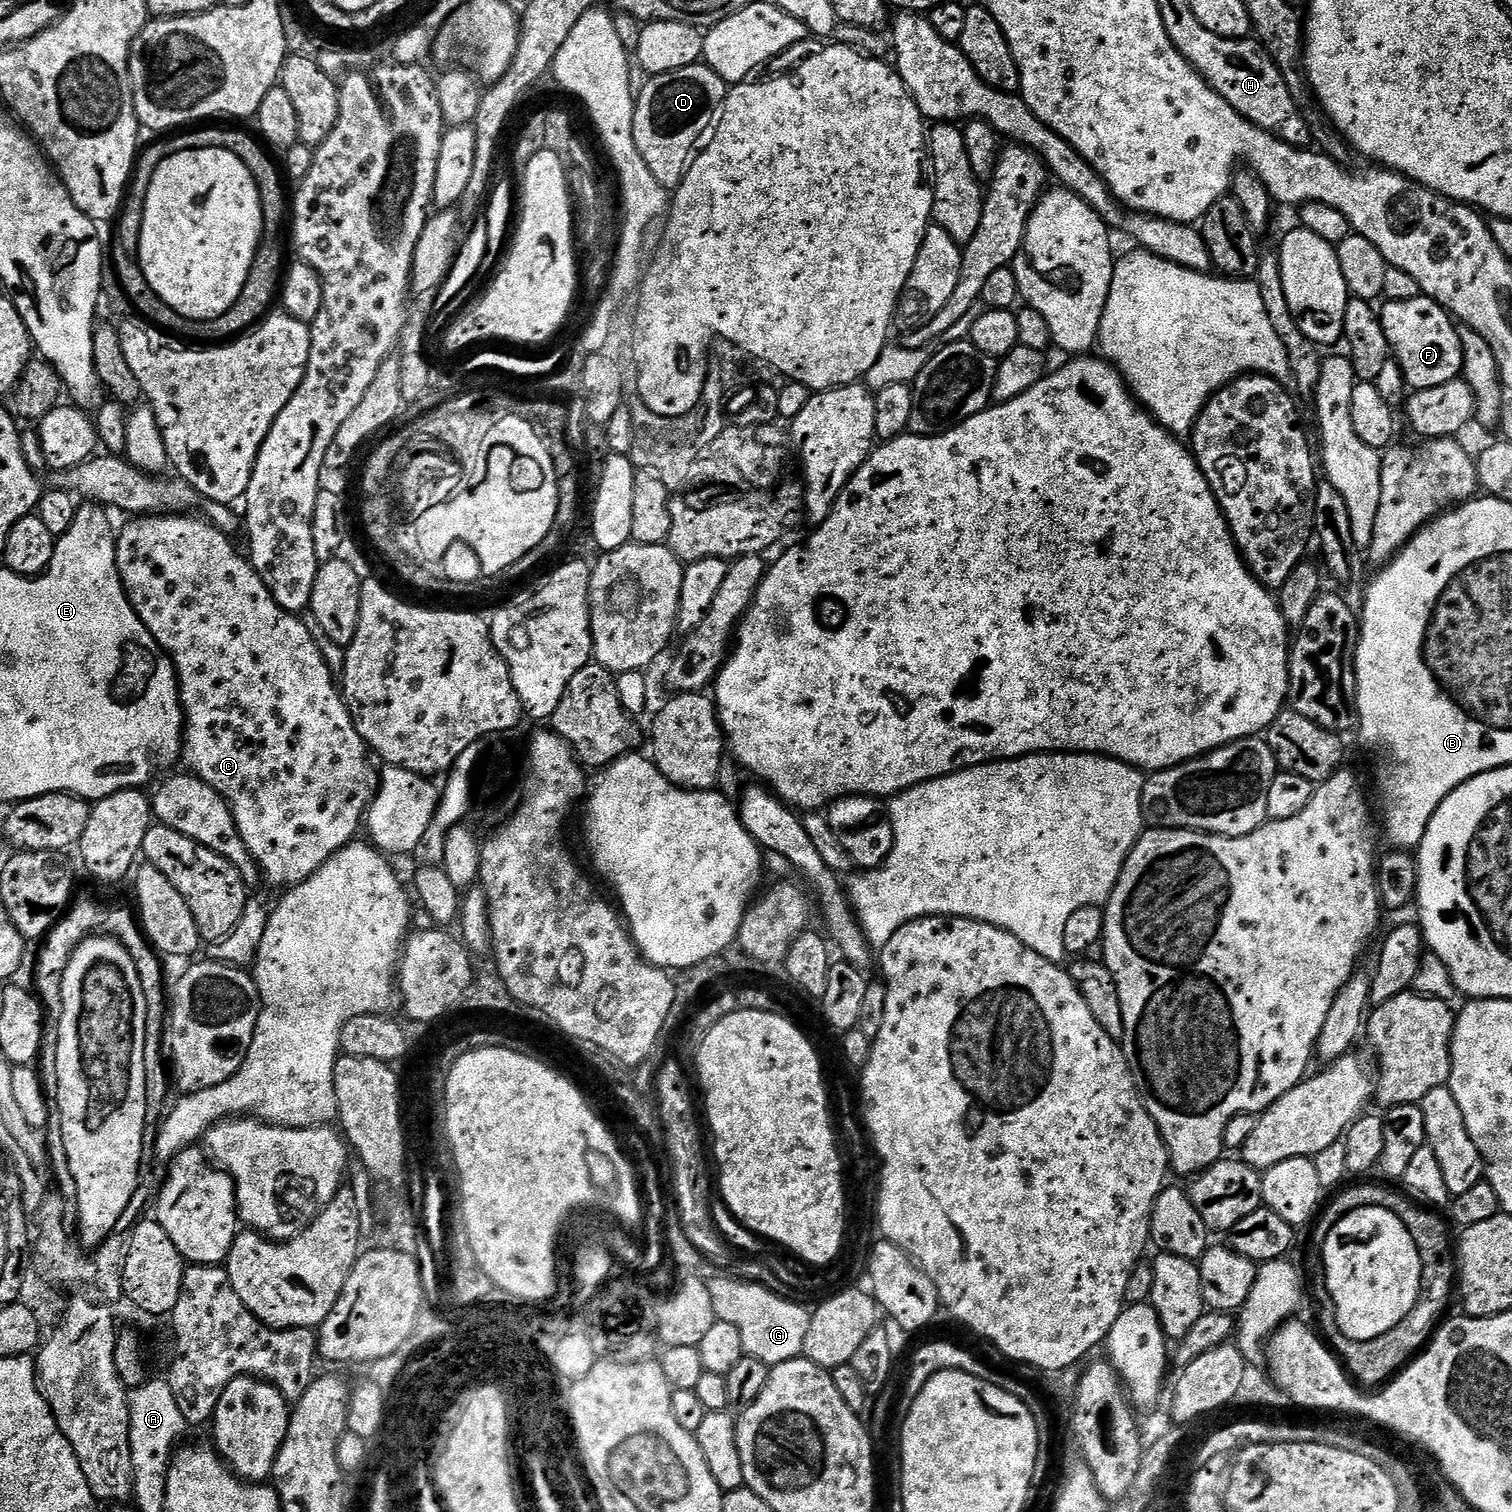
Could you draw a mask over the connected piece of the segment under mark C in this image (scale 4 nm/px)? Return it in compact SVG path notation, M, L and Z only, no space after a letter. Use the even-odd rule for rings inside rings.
M169 514L166 516L142 516L139 518L129 519L129 524L124 529L119 529L116 537L116 565L118 566L118 574L120 581L124 584L124 589L128 595L129 602L132 603L132 608L138 614L138 618L146 626L146 630L150 630L152 637L160 643L161 648L168 653L173 668L176 669L176 678L180 686L180 706L184 710L184 731L182 733L182 760L183 763L188 763L191 775L197 776L200 780L205 780L211 788L222 797L230 806L230 810L234 814L234 822L238 826L238 834L242 834L242 842L246 842L246 850L254 858L254 862L259 866L263 879L269 880L274 887L279 890L287 890L294 887L296 884L306 882L306 878L310 878L322 865L329 860L330 857L338 850L342 850L346 845L353 843L357 839L356 831L361 831L362 821L365 819L373 796L376 793L378 776L370 765L368 765L368 756L370 757L370 749L365 744L362 737L358 734L358 730L354 726L352 716L348 712L348 707L344 705L341 689L332 679L334 673L328 668L326 662L323 661L322 654L319 653L318 646L315 645L314 639L303 625L299 615L282 610L282 606L278 606L278 602L270 594L270 590L262 582L259 574L253 570L251 563L243 555L242 557L236 553L236 548L231 544L229 537L225 533L219 532L214 525L208 523L203 518L197 518L192 514Z

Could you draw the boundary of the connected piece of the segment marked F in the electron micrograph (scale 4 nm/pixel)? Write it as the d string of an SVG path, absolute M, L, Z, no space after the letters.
M1422 294L1418 298L1410 298L1410 302L1394 302L1389 300L1383 306L1385 308L1381 307L1379 309L1382 330L1386 332L1386 342L1388 343L1391 355L1402 370L1404 383L1409 389L1419 390L1442 386L1461 375L1464 367L1464 355L1460 345L1460 333L1453 317L1445 312L1437 300L1431 300L1428 296Z

